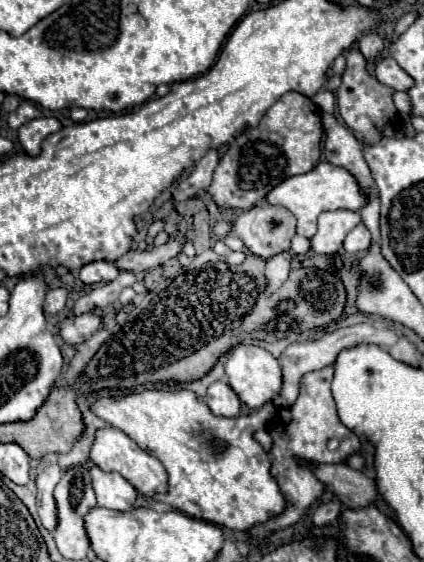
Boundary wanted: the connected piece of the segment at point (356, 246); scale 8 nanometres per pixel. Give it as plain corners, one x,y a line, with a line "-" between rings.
365,224
355,226
355,228
347,234
347,238
345,238
345,250
351,252
351,254
365,252
365,250
369,250
369,246
371,246
371,234
369,234
369,230
365,228

